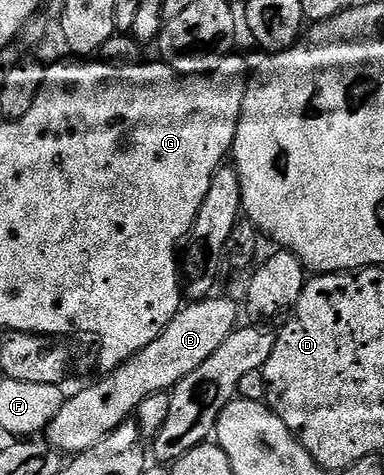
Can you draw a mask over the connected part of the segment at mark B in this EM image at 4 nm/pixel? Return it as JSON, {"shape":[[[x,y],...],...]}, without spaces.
{"shape":[[[218,298],[200,299],[183,306],[152,345],[140,349],[127,363],[102,377],[106,379],[76,392],[71,399],[69,396],[60,413],[47,425],[45,442],[70,457],[92,449],[92,445],[127,422],[148,397],[161,391],[169,392],[182,378],[199,368],[240,323],[237,305],[230,299]]]}

